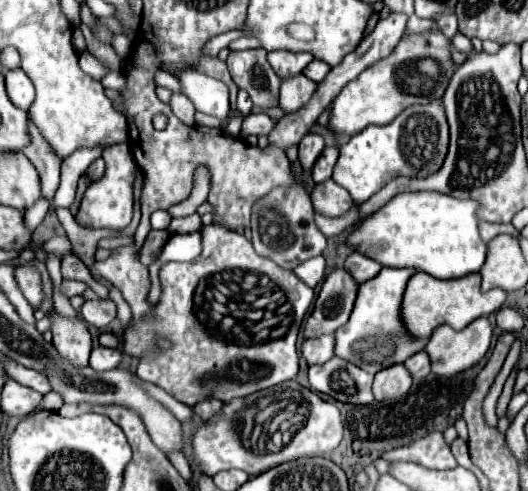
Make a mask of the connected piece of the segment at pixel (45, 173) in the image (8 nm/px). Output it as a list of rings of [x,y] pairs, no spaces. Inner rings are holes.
[[[30,124],[30,134],[32,134],[32,144],[24,148],[24,154],[28,160],[36,166],[42,182],[42,198],[48,202],[54,200],[54,194],[60,186],[60,158],[50,150],[50,146],[44,142],[40,132]]]

